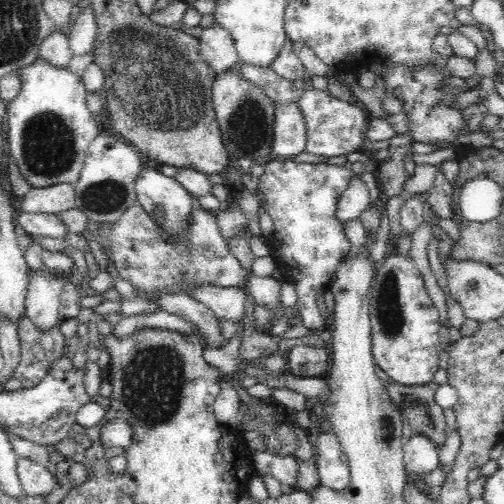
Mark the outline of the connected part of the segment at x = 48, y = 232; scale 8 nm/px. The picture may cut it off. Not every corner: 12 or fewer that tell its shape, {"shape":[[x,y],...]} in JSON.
{"shape":[[17,214],[29,236],[63,238],[66,225],[54,214]]}

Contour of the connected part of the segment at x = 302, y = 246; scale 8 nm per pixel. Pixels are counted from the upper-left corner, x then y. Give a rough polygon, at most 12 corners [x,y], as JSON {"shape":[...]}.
{"shape":[[271,160],[259,190],[298,315],[353,246],[337,218],[347,165]]}

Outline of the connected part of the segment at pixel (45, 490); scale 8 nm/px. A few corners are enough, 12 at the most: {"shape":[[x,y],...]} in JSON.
{"shape":[[17,457],[24,492],[46,496],[57,479],[42,464]]}

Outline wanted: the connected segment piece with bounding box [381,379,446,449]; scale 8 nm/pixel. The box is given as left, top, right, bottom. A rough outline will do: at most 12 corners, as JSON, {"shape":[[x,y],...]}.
{"shape":[[381,382],[413,434],[436,448],[446,440],[440,386]]}

